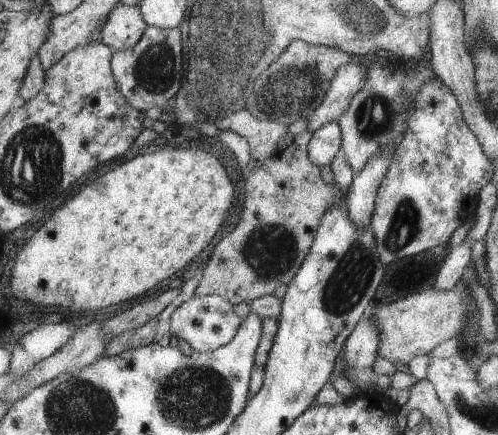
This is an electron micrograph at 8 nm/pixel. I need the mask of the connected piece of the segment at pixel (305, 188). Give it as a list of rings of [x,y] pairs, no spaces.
[[[307,130],[295,135],[283,135],[273,155],[261,167],[245,172],[245,199],[239,222],[231,233],[215,245],[207,267],[199,276],[200,282],[195,296],[217,294],[228,299],[233,305],[241,301],[251,303],[259,297],[273,294],[275,289],[283,284],[288,285],[297,275],[314,245],[315,232],[322,224],[322,217],[326,215],[327,209],[331,209],[333,203],[337,203],[345,195],[335,184],[323,181],[321,166],[311,161],[307,155],[312,135]]]

